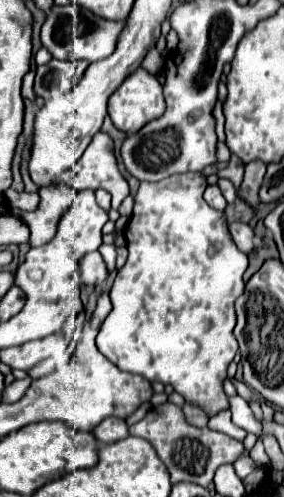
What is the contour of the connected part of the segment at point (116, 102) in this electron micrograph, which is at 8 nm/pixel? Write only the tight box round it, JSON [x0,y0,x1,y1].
[108,67,166,133]

